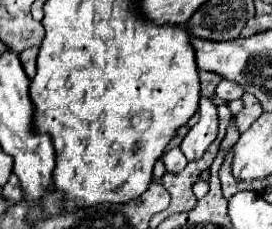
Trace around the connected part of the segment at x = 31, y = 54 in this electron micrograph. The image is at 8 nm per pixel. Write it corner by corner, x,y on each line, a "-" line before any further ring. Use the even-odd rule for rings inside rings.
25,49
25,51
21,53
21,63
23,63
25,73
27,73
29,77
35,75
35,59
37,59
37,51
39,51
39,49

